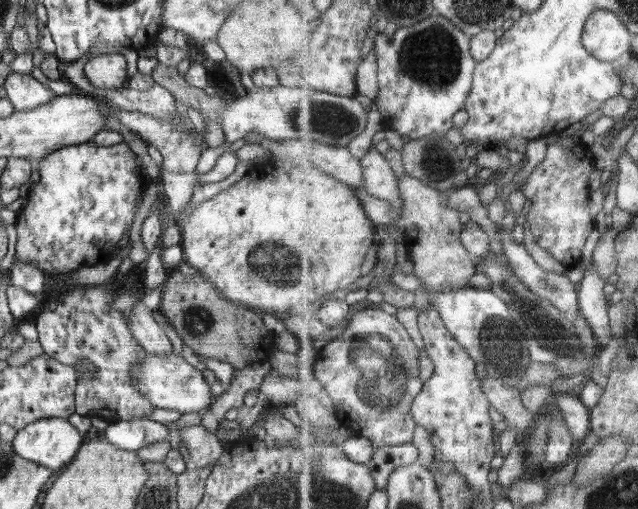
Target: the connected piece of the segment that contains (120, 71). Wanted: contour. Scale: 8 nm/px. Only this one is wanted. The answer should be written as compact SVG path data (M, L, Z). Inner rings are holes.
M108 53L91 57L84 67L84 75L98 89L126 87L126 57L120 53Z

